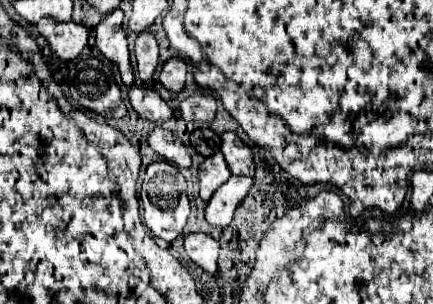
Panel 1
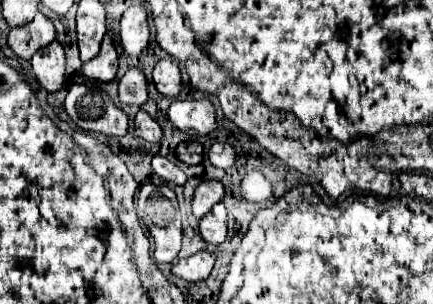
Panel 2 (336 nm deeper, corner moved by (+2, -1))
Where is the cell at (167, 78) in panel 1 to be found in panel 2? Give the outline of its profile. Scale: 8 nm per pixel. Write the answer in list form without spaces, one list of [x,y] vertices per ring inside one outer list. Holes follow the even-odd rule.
[[[169,58],[157,62],[157,66],[153,70],[153,82],[155,82],[157,90],[163,96],[169,96],[169,98],[177,98],[181,94],[181,90],[183,90],[179,66]]]

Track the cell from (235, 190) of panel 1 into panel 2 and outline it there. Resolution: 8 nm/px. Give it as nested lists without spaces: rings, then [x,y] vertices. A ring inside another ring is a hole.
[[[223,202],[215,204],[211,208],[211,212],[199,220],[199,230],[201,230],[201,236],[207,244],[219,246],[225,240],[225,236],[227,236],[227,210],[225,210]]]

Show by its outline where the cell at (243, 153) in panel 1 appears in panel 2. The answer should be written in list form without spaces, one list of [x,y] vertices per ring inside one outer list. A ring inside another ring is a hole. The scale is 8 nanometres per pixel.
[[[215,142],[209,152],[207,152],[207,158],[213,166],[217,168],[231,168],[235,164],[235,150],[231,144],[223,144],[223,142]]]

